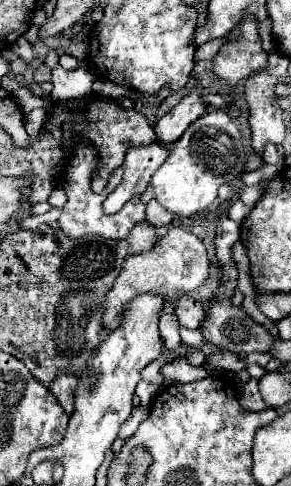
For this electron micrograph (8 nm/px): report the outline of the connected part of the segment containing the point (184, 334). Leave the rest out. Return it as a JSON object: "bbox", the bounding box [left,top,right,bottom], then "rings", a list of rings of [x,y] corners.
{"bbox":[179,326,225,356],"rings":[[[183,326],[179,329],[181,341],[187,345],[194,346],[201,350],[206,356],[215,352],[225,352],[225,349],[218,348],[203,341],[203,336],[199,329],[191,330]]]}

